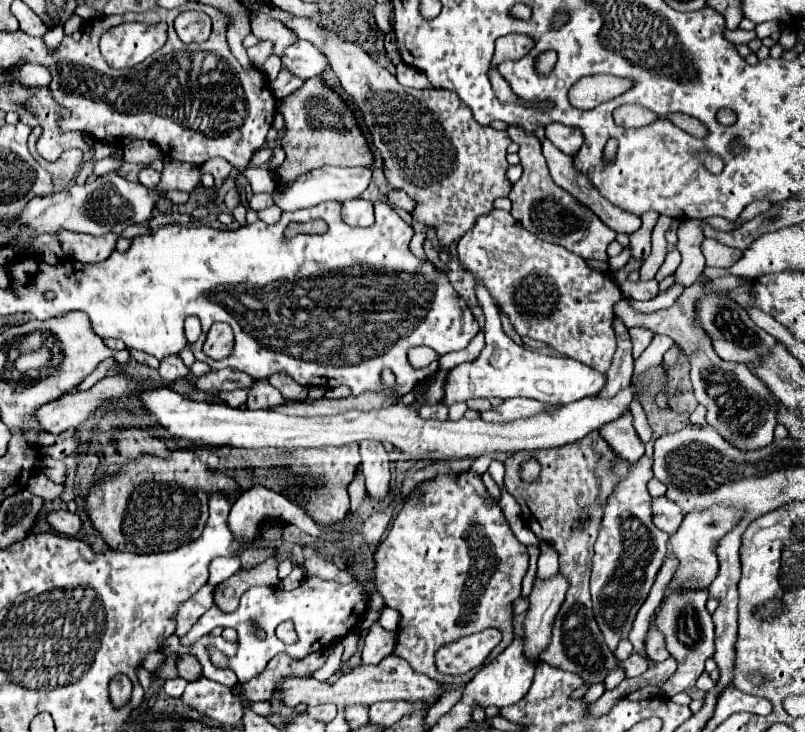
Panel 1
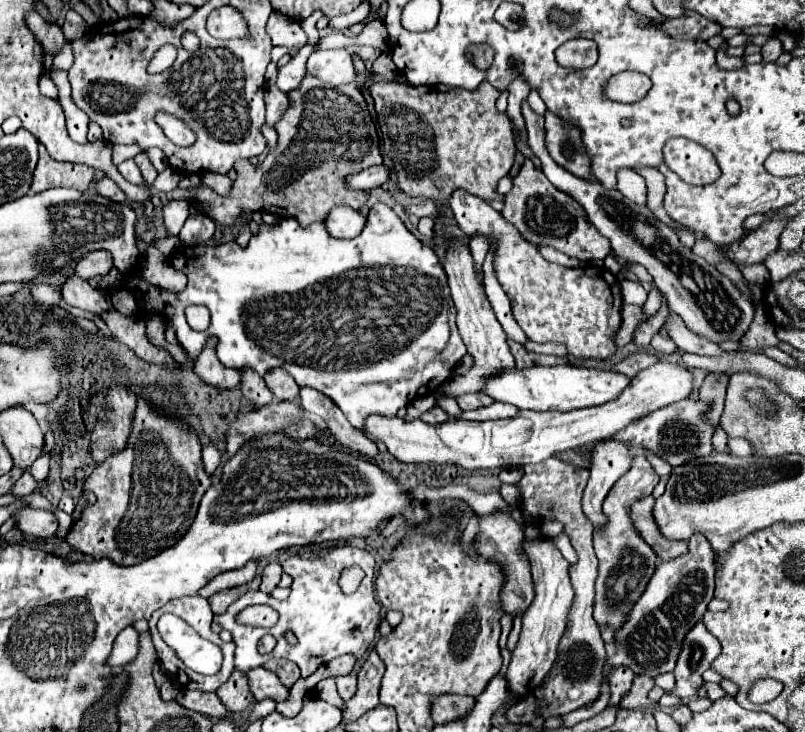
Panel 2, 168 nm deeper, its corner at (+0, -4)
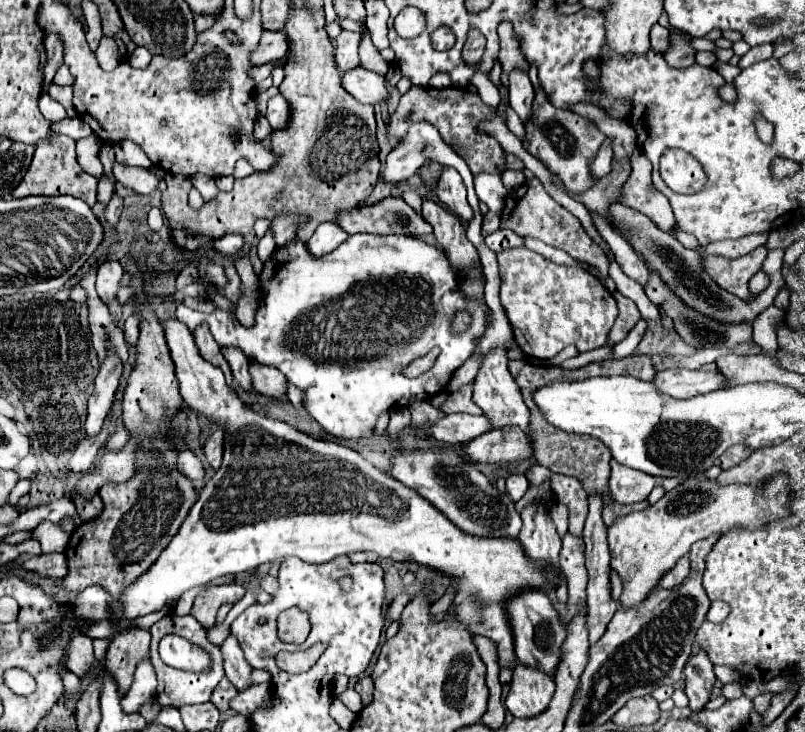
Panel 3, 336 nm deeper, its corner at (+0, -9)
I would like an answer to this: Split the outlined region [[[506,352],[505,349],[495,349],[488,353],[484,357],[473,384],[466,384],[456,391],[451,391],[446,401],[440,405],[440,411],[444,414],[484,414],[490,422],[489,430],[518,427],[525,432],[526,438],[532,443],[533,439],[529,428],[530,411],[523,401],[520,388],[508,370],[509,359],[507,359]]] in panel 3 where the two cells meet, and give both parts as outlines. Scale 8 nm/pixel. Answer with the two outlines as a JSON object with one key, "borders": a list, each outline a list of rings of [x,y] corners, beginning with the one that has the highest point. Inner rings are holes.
{"borders":[[[[495,349],[484,357],[482,366],[473,382],[473,403],[480,407],[482,414],[489,419],[489,430],[518,427],[525,432],[526,438],[532,443],[533,439],[529,428],[530,411],[523,401],[520,388],[508,370],[509,359],[507,359],[506,352],[505,349]]],[[[466,384],[451,391],[442,405],[440,411],[444,414],[474,414],[481,415],[482,409],[473,403],[473,384]]]]}

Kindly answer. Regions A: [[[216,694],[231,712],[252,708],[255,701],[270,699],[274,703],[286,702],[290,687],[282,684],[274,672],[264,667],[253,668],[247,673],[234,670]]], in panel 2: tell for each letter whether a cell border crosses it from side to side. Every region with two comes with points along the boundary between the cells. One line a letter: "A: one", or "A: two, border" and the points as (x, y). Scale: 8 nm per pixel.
A: two, border (247, 673), (249, 689), (255, 700)

